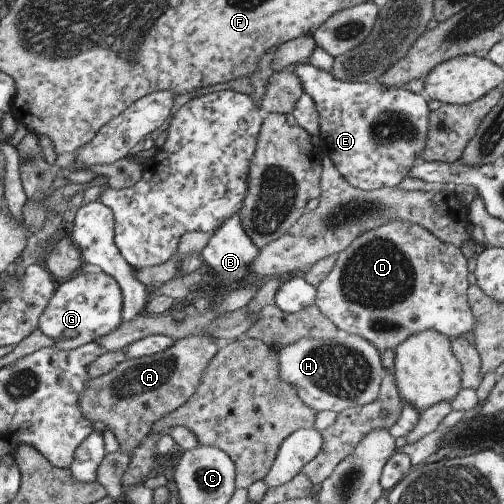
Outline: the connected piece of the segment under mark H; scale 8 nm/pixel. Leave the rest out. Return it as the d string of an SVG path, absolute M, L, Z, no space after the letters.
M340 332L336 338L328 340L299 338L276 352L280 380L296 386L302 402L316 412L341 413L374 402L387 373L376 346L357 334Z

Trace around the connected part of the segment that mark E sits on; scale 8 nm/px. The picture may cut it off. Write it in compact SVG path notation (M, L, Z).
M296 63L294 74L318 110L320 150L352 187L365 191L396 187L426 148L430 109L422 94L400 86L382 86L378 81L339 81L330 71Z

